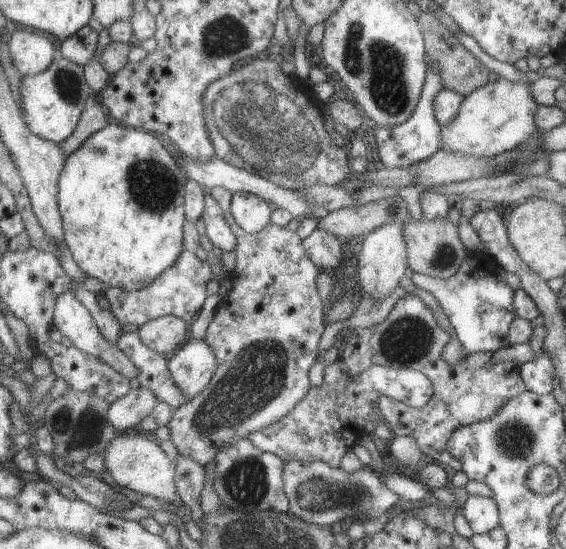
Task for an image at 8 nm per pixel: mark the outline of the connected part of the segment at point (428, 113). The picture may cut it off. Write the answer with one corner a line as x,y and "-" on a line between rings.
429,65
425,88
413,117
404,124
395,127
380,126
374,131
377,152
384,166
390,168
409,167
430,158
441,148
442,139
439,133
441,126
434,118
434,96
442,88
439,70
434,65

